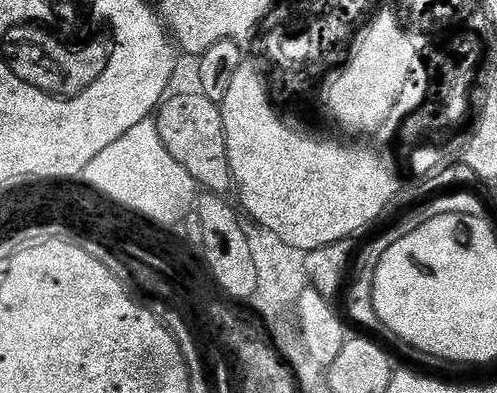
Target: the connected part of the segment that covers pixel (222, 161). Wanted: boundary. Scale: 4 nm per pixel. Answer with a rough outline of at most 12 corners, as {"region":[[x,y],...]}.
{"region":[[168,95],[154,117],[165,150],[196,185],[233,181],[220,105]]}

